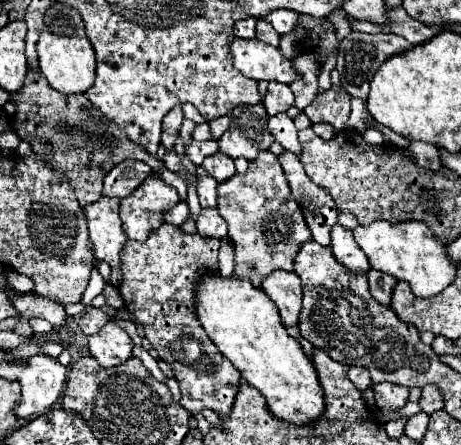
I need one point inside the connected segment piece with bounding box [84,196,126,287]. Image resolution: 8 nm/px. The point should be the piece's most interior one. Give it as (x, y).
(106, 235)

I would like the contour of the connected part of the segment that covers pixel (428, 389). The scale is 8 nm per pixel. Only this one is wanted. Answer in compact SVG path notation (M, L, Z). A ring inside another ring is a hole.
M428 384L422 388L422 398L420 398L420 406L426 414L432 414L436 410L444 408L444 400L438 388L434 388L434 384Z

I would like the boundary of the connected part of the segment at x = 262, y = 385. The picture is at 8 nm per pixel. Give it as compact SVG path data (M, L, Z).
M204 276L198 284L196 294L196 308L198 308L198 320L202 328L208 332L210 340L216 344L216 348L238 368L242 378L256 390L262 392L262 396L268 402L268 408L280 416L282 420L290 424L310 424L314 418L322 416L322 410L326 410L326 400L322 394L322 386L318 382L318 374L314 364L304 354L298 340L288 336L286 326L278 318L278 310L274 302L264 294L264 290L254 288L246 278L222 278L222 276Z

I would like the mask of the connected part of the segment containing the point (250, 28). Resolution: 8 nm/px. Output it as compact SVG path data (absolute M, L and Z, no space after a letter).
M244 18L234 24L234 34L240 38L254 38L256 32L256 20L254 18Z

